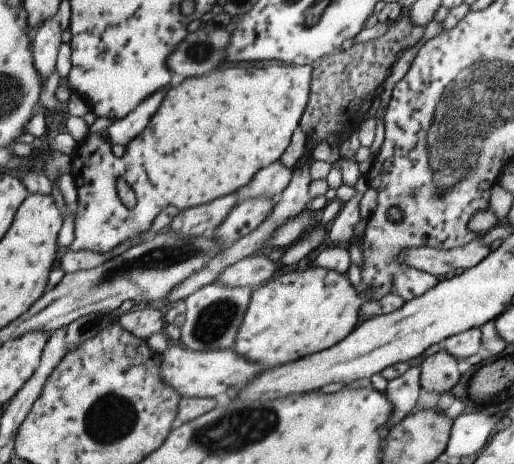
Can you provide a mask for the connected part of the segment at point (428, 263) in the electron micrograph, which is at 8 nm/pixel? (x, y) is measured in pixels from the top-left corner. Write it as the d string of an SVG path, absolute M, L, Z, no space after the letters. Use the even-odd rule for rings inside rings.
M479 236L469 243L448 250L427 246L413 248L404 254L402 264L407 268L415 268L441 279L452 275L455 269L465 271L477 265L489 252L489 245Z

